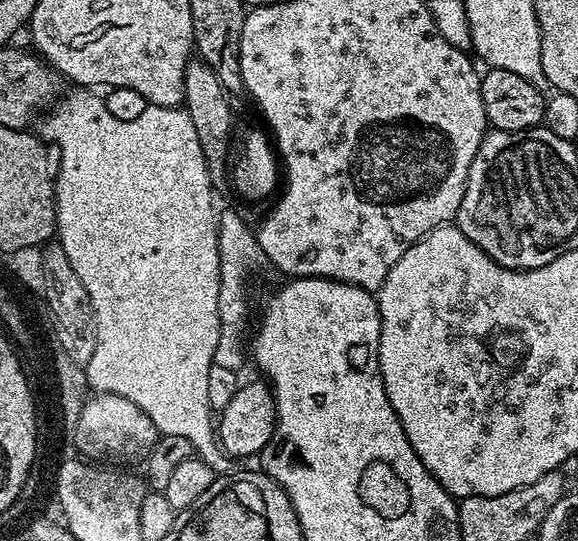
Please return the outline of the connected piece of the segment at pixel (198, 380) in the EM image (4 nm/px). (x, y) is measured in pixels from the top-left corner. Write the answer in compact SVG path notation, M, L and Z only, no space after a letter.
M72 90L68 97L65 95L63 99L59 101L47 113L48 126L46 126L48 132L53 132L58 138L61 139L59 145L63 145L63 149L58 153L58 171L55 173L54 179L56 181L56 234L55 239L62 246L62 250L66 250L66 258L70 258L70 266L74 266L74 274L78 274L78 278L82 278L82 286L86 286L86 294L90 294L90 306L95 309L95 313L99 317L99 348L96 348L95 360L92 360L91 375L86 379L86 384L93 389L93 393L108 393L110 395L121 395L122 398L129 399L130 402L134 402L134 405L140 407L145 412L147 417L150 418L151 422L154 422L154 426L157 428L160 436L177 436L178 438L187 438L192 444L192 451L197 457L204 460L206 465L210 466L210 469L215 474L228 474L233 471L234 460L233 457L225 454L219 443L214 439L214 411L210 404L209 399L209 373L210 368L213 364L214 348L218 343L219 338L219 318L218 318L218 288L219 288L219 246L218 246L218 232L217 232L217 215L218 208L212 205L212 196L214 196L214 189L211 184L210 174L207 172L206 158L203 157L201 143L198 142L197 131L194 128L194 119L191 114L188 113L186 107L181 106L179 108L166 108L163 109L162 116L164 120L160 120L156 124L156 128L152 128L152 115L151 111L144 112L140 120L134 122L118 122L118 118L114 118L114 114L110 114L110 110L106 110L103 99L99 95L95 96L95 91L92 90Z

